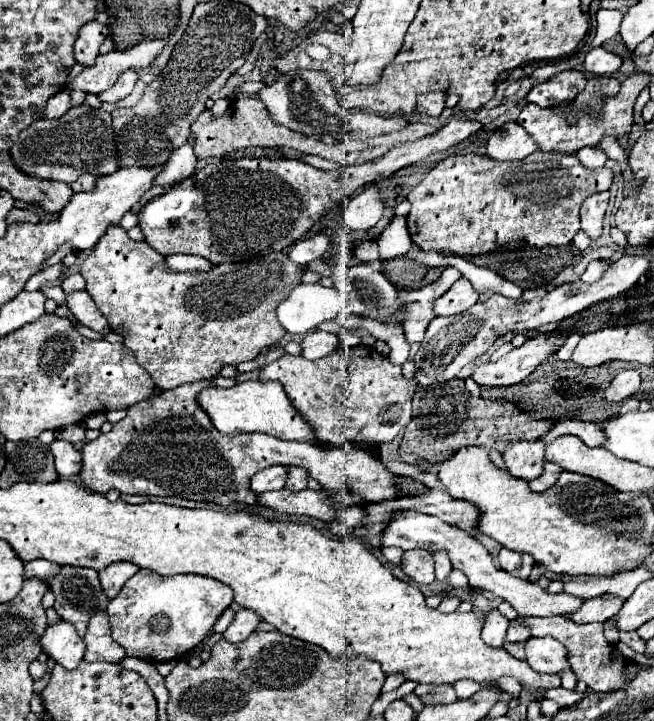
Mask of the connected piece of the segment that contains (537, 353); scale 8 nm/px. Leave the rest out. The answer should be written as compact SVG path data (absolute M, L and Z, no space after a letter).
M538 334L536 338L526 340L520 348L514 348L504 358L492 362L486 360L476 364L472 370L472 380L484 386L512 386L522 382L528 374L536 370L536 366L548 358L548 354L556 352L566 342L566 336L546 336Z

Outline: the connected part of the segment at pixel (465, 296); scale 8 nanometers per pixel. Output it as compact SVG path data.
M460 278L452 284L448 292L434 300L434 314L436 316L450 316L460 314L478 302L478 294L466 278Z

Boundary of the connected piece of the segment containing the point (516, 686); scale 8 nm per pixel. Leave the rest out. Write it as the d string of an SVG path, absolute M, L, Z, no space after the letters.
M504 677L498 680L497 684L506 692L506 694L510 694L512 698L518 698L518 694L522 691L522 687L518 680L512 677Z

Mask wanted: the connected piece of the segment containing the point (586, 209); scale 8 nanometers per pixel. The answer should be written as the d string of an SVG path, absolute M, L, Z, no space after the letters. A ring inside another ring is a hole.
M600 192L600 194L592 194L588 196L582 206L580 206L580 222L582 222L582 230L596 240L602 234L602 220L604 220L604 212L608 206L608 192Z

